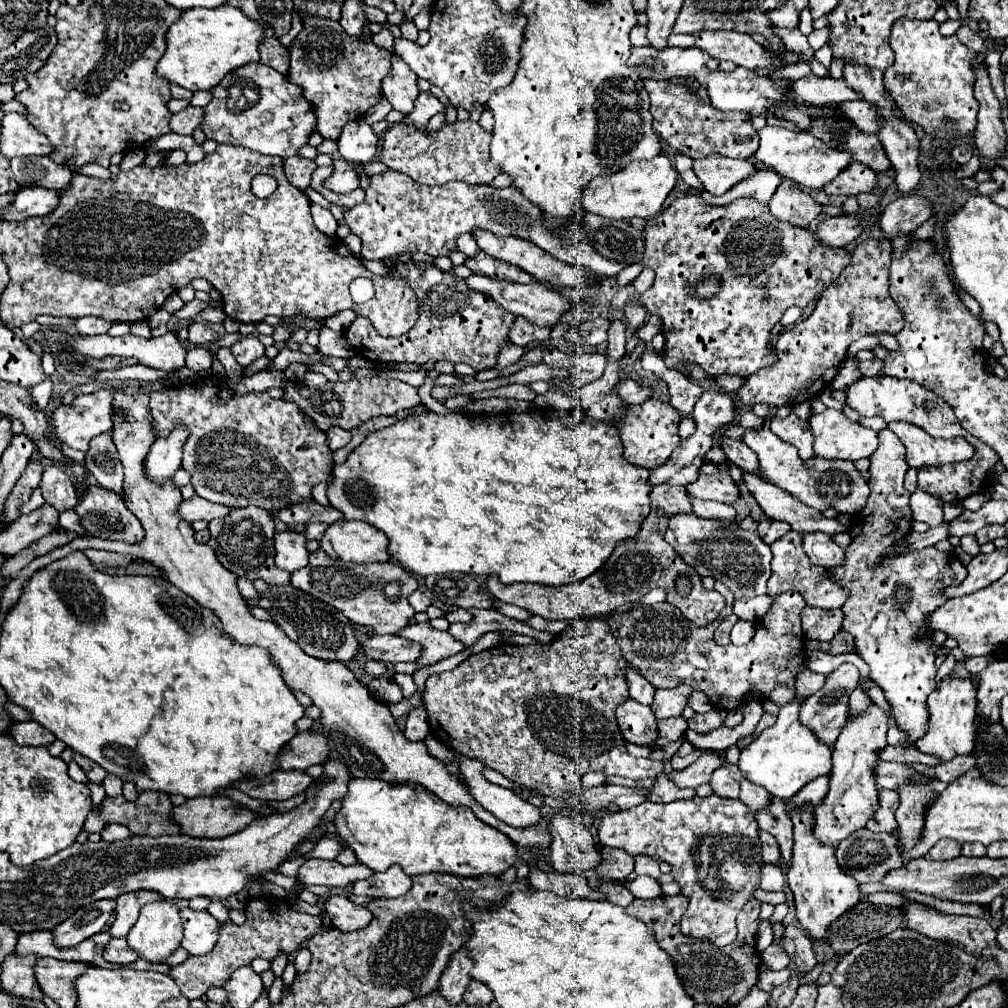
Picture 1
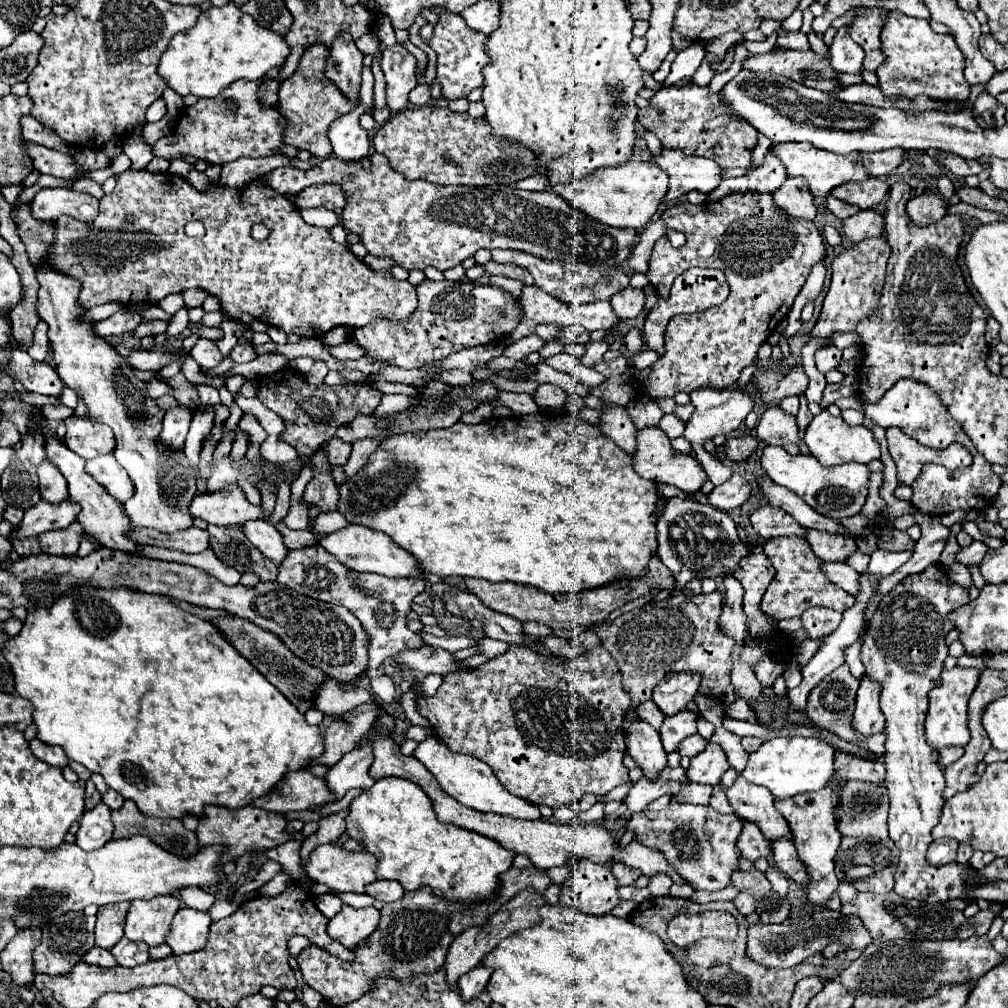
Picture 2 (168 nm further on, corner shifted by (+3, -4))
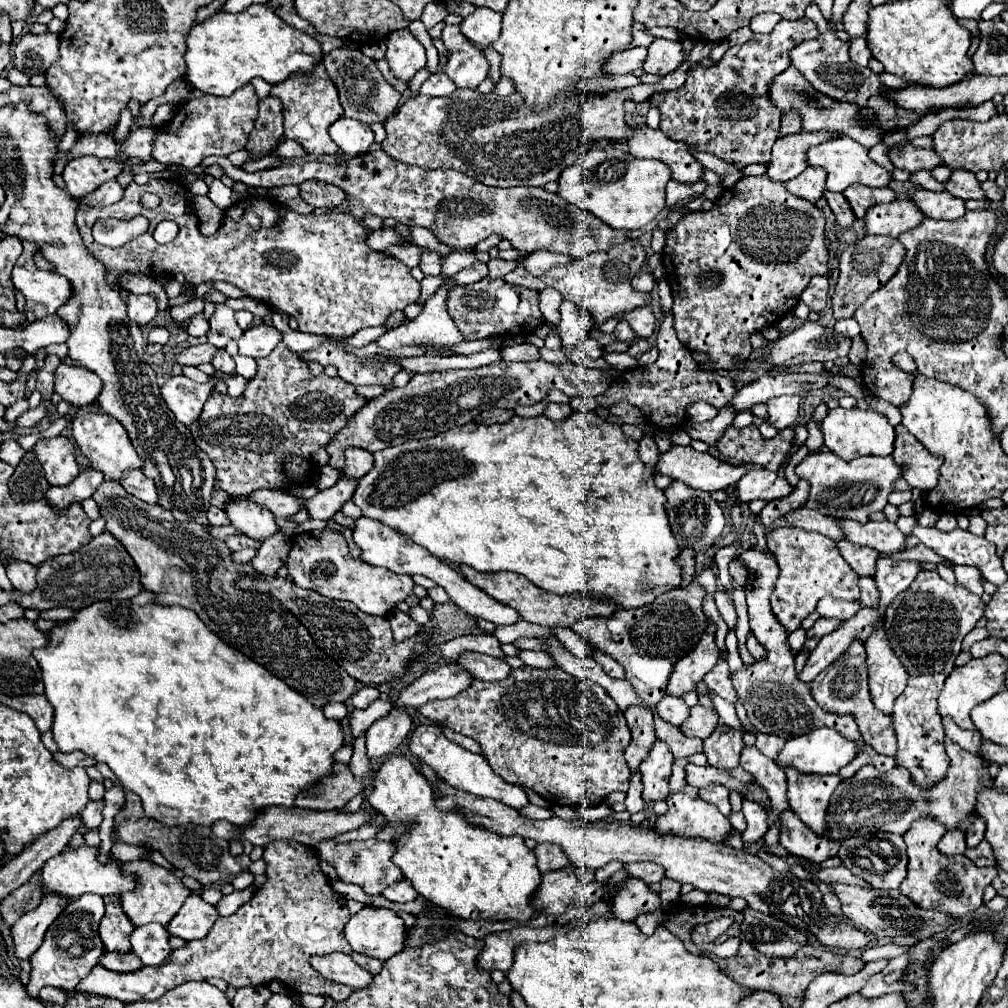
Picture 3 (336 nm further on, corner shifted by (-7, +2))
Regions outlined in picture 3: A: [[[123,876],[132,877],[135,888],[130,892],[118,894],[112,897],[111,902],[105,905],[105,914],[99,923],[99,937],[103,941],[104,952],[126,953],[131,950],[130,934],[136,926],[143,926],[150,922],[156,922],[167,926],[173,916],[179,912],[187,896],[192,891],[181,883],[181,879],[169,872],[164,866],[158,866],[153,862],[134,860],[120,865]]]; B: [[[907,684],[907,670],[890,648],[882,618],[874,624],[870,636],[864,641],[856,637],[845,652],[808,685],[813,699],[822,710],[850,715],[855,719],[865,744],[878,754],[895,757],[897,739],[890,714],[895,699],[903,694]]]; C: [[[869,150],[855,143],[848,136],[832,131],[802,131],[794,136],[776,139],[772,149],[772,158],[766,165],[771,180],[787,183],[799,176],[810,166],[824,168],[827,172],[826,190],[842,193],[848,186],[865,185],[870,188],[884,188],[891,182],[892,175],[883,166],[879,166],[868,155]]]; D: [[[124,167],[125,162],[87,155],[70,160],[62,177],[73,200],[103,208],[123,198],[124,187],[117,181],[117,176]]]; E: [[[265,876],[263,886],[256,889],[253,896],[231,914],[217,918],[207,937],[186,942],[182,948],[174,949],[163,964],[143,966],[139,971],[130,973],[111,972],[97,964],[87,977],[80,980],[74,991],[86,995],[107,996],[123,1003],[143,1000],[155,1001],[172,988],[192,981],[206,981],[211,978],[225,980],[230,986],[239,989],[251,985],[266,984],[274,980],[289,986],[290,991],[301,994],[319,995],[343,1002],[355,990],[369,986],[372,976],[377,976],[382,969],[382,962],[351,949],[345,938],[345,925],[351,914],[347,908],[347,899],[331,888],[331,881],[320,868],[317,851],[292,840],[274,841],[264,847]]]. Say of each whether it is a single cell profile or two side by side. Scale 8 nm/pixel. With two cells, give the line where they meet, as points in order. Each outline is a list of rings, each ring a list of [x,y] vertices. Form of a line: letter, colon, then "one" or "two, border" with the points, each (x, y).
A: two, border (118, 897), (122, 911), (135, 927)
B: two, border (864, 641), (867, 686), (871, 701), (880, 711), (889, 715)
C: two, border (842, 136), (811, 146), (806, 151), (809, 164)
D: two, border (116, 177), (96, 187), (82, 201), (83, 203)
E: two, border (371, 977), (346, 953), (314, 955), (309, 963), (315, 969), (325, 977), (354, 990)

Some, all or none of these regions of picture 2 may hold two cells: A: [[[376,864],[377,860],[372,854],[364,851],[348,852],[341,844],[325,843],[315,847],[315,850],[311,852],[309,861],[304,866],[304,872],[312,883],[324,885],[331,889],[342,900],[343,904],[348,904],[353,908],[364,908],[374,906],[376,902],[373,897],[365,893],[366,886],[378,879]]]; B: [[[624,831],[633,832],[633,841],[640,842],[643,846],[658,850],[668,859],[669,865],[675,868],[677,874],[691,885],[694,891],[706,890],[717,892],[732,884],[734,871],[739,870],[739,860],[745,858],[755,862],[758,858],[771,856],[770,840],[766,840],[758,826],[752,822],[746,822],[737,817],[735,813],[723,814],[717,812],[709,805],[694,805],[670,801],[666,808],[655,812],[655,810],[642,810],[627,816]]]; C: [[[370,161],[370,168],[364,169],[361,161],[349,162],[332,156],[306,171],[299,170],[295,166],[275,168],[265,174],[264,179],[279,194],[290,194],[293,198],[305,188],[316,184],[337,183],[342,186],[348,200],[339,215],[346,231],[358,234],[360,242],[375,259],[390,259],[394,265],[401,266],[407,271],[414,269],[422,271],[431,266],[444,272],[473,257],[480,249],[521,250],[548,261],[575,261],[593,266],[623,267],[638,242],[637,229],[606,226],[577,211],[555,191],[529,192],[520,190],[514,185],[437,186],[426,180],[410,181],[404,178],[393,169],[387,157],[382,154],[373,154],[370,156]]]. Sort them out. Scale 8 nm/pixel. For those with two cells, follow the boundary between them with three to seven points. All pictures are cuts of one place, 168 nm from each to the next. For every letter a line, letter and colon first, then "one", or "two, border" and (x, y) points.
A: two, border (335, 893), (348, 891), (364, 893)
B: two, border (745, 821), (736, 839), (736, 848), (742, 855)
C: one

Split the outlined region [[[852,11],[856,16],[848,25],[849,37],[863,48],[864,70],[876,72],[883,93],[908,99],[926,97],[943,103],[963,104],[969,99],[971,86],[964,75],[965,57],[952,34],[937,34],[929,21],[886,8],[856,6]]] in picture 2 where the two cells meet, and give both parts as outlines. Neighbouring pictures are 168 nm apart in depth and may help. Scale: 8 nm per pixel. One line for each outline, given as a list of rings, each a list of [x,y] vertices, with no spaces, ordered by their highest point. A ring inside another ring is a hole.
[[[870,6],[852,8],[856,16],[848,25],[849,37],[863,48],[864,70],[876,72],[885,61],[881,48],[881,30],[885,26],[890,10]]]
[[[890,11],[881,30],[881,48],[885,61],[877,68],[876,74],[878,87],[886,95],[908,99],[926,97],[960,104],[969,99],[971,86],[964,75],[965,57],[952,34],[937,34],[927,20]]]

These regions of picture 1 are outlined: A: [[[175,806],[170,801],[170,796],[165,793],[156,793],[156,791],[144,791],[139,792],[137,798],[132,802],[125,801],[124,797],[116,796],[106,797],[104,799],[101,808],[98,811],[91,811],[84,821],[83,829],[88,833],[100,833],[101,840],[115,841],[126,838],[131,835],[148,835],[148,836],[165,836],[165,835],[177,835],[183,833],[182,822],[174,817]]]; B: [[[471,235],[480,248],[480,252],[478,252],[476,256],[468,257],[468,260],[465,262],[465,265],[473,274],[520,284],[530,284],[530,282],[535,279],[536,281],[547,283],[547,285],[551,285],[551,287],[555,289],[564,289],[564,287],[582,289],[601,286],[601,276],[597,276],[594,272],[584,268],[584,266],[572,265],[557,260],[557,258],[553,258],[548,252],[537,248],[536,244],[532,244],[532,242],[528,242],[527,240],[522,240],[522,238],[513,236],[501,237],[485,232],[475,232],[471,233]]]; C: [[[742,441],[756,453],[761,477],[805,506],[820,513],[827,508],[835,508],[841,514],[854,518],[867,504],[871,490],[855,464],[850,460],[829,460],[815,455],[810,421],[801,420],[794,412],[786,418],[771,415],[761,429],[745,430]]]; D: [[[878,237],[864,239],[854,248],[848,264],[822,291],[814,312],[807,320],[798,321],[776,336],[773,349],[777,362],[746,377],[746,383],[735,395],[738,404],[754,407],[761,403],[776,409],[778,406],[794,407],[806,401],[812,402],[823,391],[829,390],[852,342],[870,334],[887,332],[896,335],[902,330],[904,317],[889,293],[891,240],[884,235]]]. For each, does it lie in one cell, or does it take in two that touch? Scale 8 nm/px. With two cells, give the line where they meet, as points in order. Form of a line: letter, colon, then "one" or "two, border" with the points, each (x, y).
A: two, border (100, 832), (107, 822), (117, 822), (123, 825), (131, 834)
B: two, border (480, 251), (517, 265), (533, 278)
C: two, border (767, 423), (768, 428), (779, 438), (791, 443), (801, 457), (807, 459), (815, 455)
D: one

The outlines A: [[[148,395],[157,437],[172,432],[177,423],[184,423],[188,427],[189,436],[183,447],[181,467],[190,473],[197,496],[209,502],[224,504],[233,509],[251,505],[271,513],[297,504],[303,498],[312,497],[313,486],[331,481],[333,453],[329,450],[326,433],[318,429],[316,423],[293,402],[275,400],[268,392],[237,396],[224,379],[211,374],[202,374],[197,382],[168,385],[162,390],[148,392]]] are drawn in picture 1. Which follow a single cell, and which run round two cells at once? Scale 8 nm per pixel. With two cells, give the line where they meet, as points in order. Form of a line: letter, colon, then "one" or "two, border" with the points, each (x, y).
A: one

